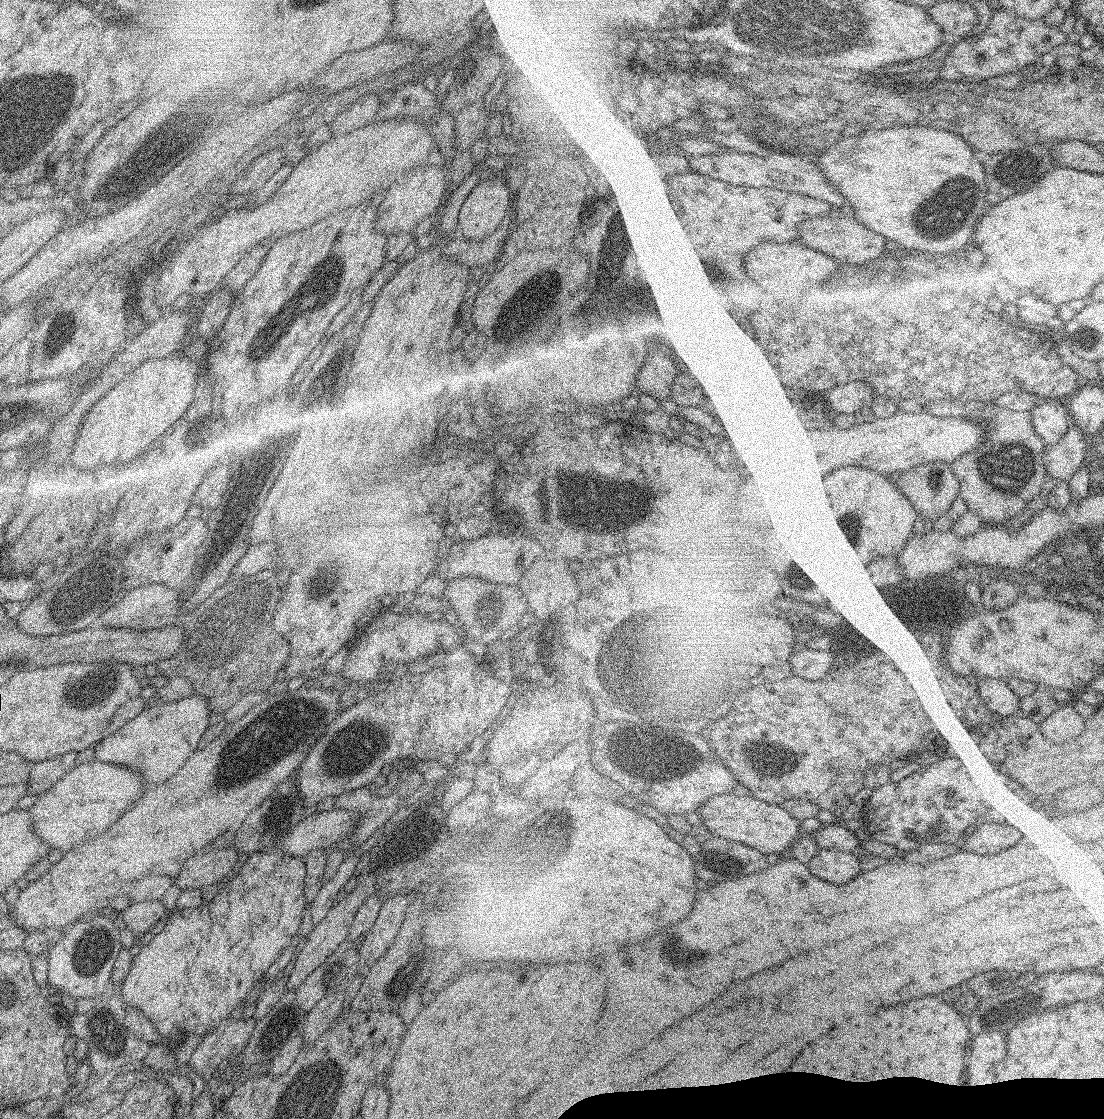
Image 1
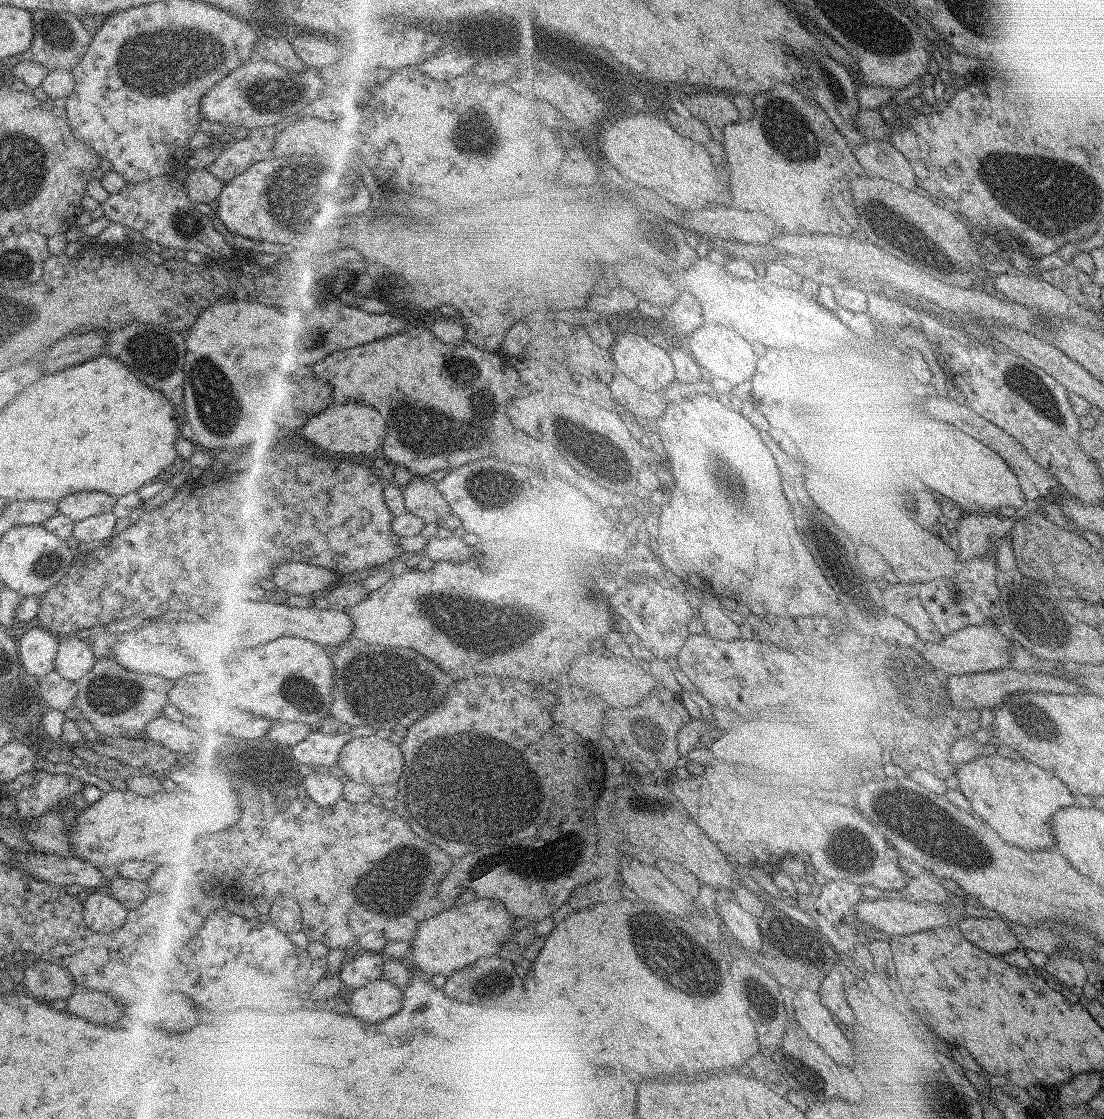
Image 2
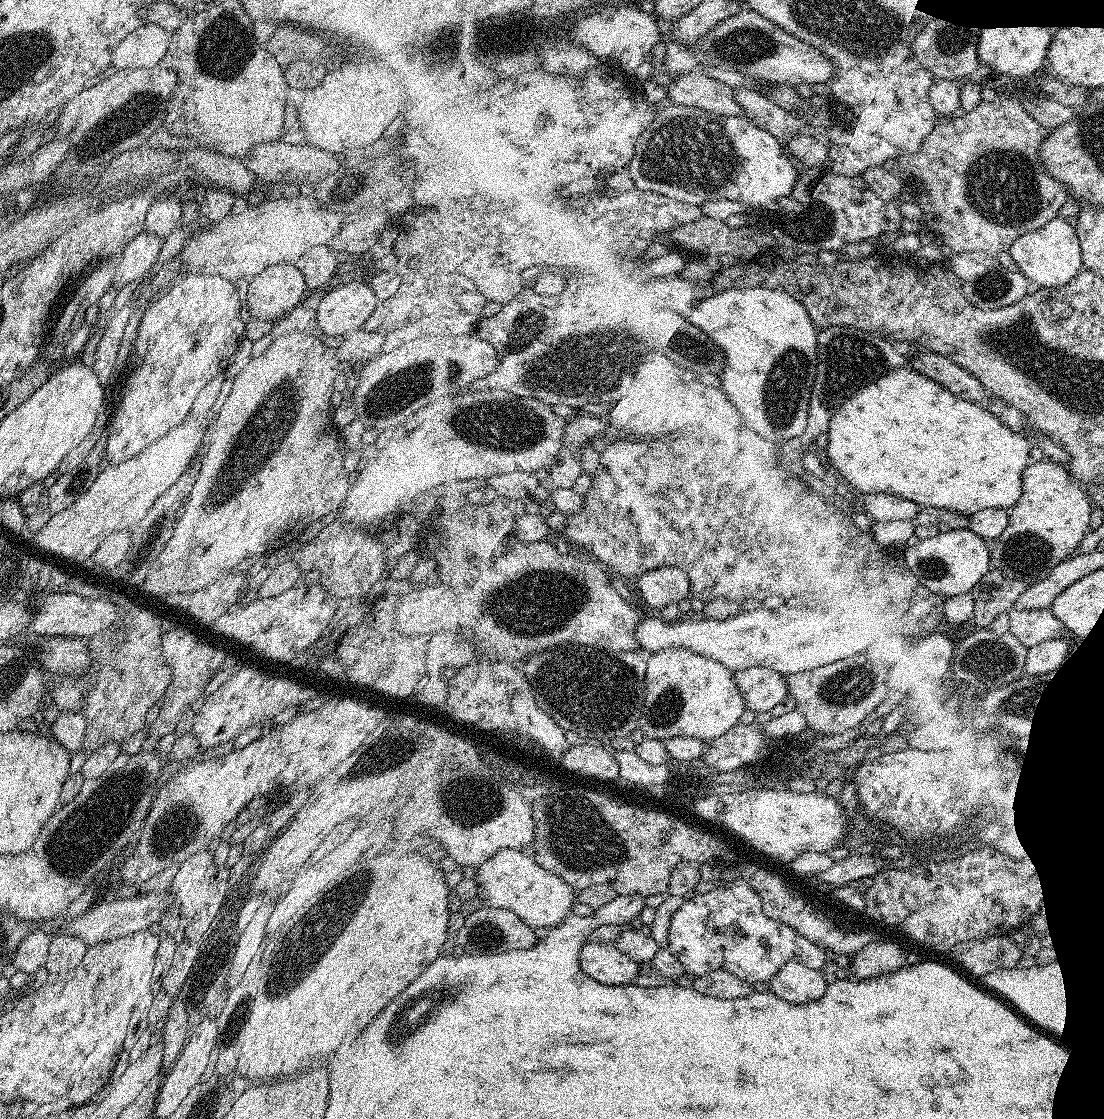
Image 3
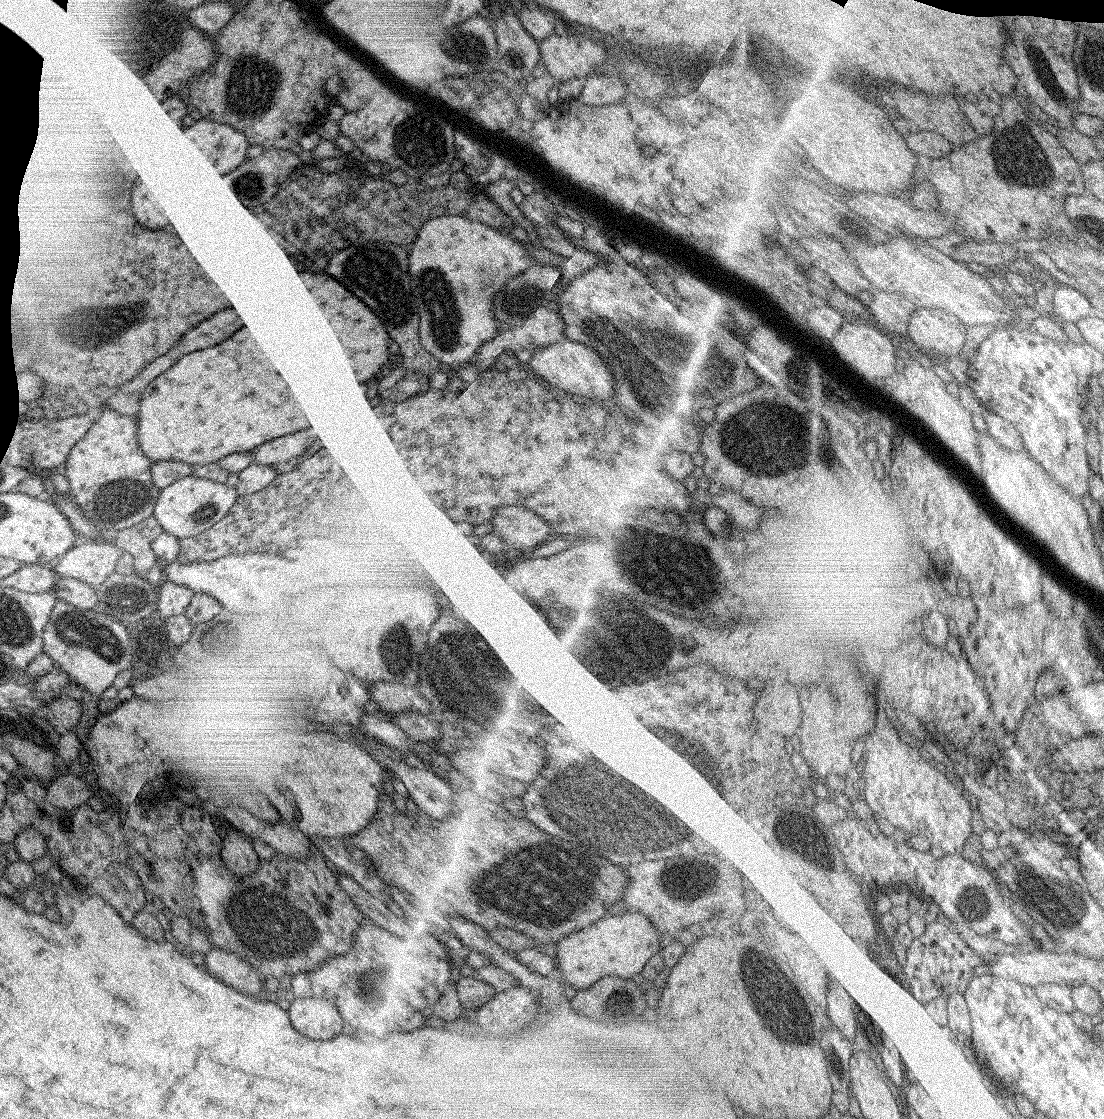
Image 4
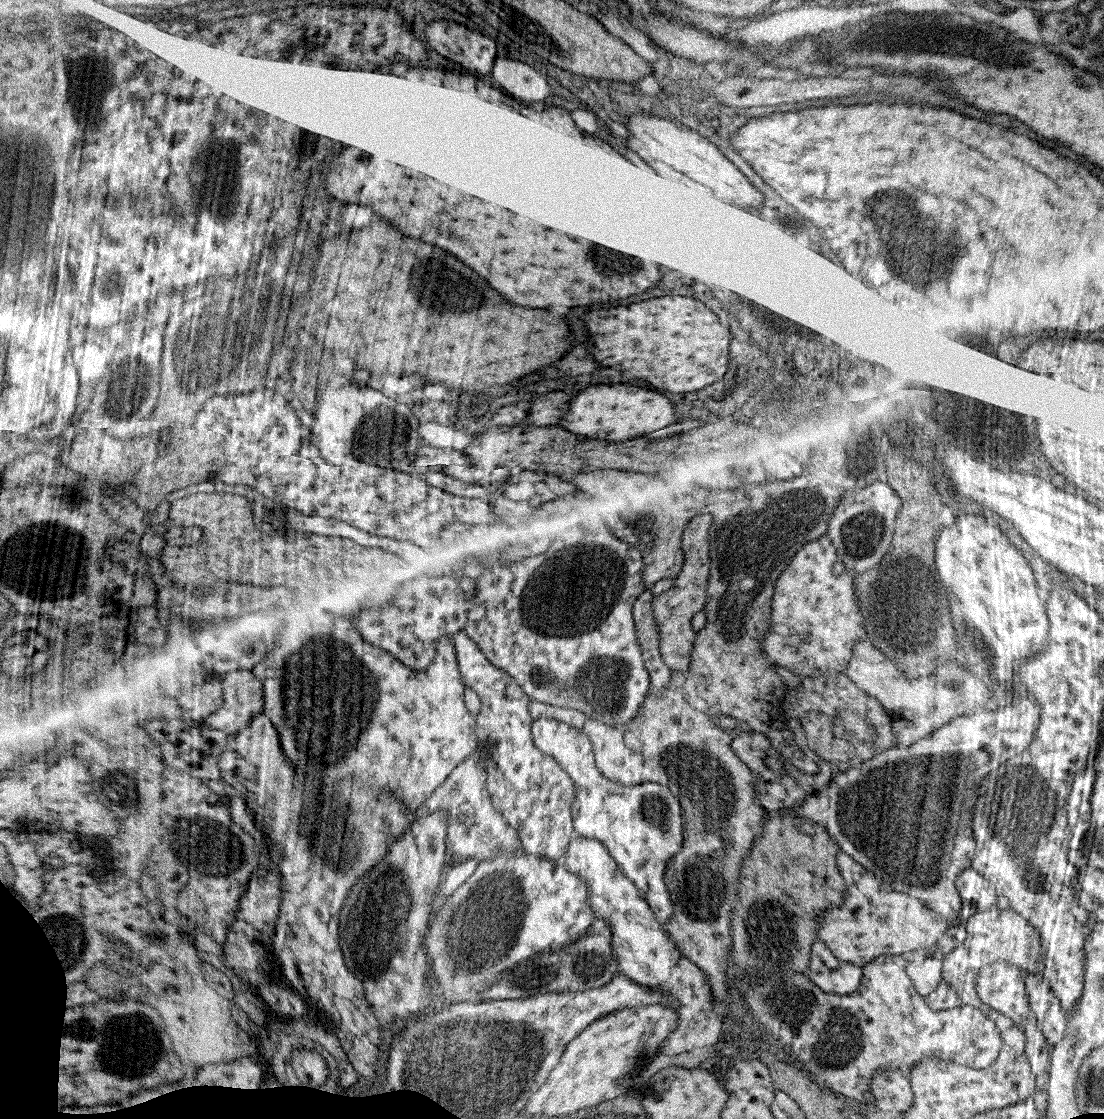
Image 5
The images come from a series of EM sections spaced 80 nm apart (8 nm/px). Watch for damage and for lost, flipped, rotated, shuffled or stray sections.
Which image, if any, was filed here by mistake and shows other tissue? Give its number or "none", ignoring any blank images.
5

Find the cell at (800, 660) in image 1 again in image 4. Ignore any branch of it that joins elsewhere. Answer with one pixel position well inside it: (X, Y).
(425, 790)

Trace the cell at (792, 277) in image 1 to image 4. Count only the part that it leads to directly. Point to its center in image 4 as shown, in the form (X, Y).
(576, 368)

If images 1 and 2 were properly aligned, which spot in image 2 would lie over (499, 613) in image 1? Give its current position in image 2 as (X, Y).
(638, 738)

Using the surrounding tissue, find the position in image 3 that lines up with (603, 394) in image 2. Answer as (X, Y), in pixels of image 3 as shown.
(381, 342)

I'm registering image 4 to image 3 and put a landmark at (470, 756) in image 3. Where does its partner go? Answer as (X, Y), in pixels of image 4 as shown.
(696, 840)

